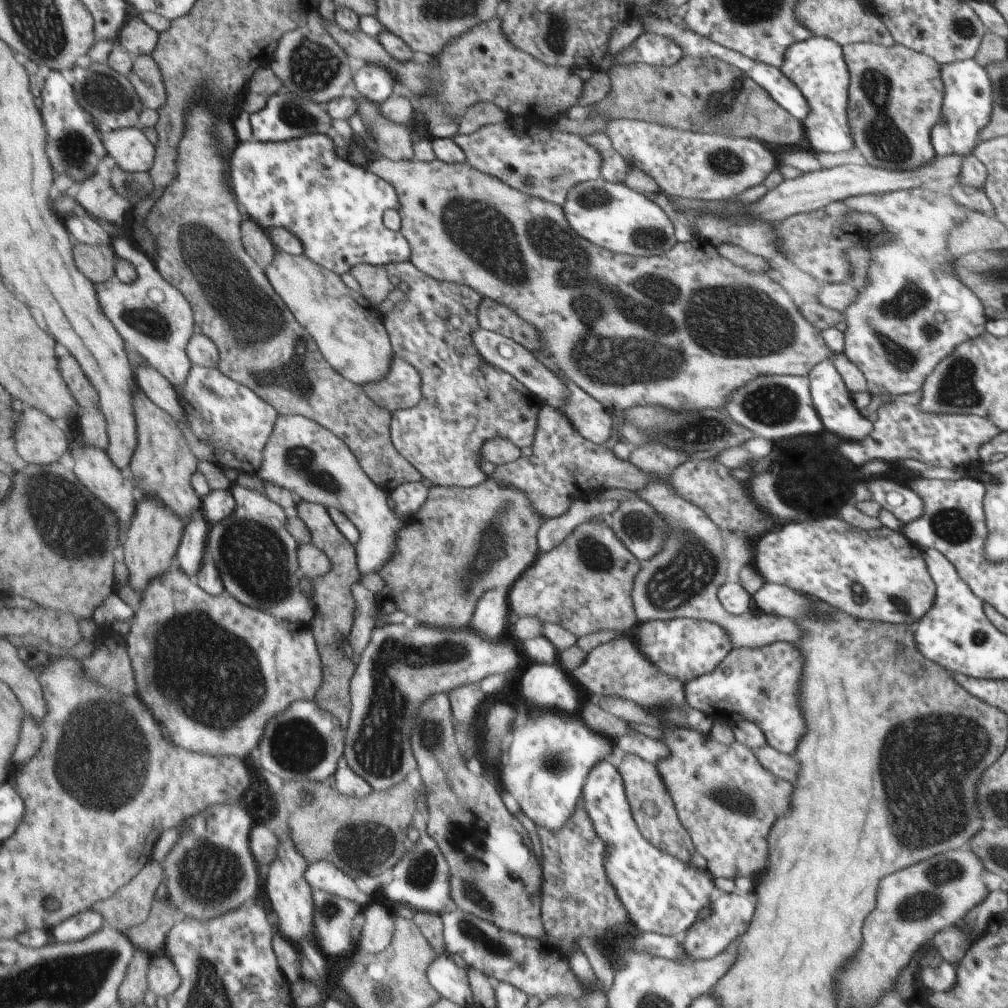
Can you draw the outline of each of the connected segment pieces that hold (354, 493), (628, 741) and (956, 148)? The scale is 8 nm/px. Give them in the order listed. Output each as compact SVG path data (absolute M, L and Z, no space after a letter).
M299 414L280 415L276 422L276 428L265 445L264 459L257 473L263 480L274 482L290 490L298 500L308 500L324 504L327 508L335 507L342 510L357 525L362 536L356 545L358 567L361 574L378 572L394 555L398 532L401 527L404 527L406 519L399 518L395 514L394 509L389 506L390 492L381 488L368 475L366 468L361 466L360 460L350 446L320 422Z
M641 733L615 736L614 744L617 750L638 756L652 765L670 758L670 750L665 743L650 739Z
M973 59L940 65L943 84L943 102L939 122L931 130L931 145L935 156L969 155L973 153L978 132L989 122L992 111L992 84L988 73Z

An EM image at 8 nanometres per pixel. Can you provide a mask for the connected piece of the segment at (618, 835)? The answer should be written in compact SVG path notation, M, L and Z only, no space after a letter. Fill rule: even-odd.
M601 759L591 768L582 794L584 809L606 844L606 877L624 904L630 924L643 933L683 936L697 920L700 908L709 905L718 894L709 872L661 852L641 836L631 816L621 776L609 760Z

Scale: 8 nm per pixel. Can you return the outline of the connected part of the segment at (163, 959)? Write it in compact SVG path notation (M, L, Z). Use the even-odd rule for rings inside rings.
M165 949L152 957L148 985L155 996L169 998L182 983L181 975L174 960L165 953Z

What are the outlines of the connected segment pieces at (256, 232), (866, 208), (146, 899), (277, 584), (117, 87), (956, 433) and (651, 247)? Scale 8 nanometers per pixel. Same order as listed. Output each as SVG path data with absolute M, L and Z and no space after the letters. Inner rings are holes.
M249 217L242 224L242 240L249 256L252 256L258 265L264 268L273 264L276 246L267 231Z
M915 187L907 190L891 191L883 194L864 194L847 197L843 200L843 204L849 210L869 212L873 214L883 224L883 228L879 233L885 233L889 235L889 244L885 246L878 245L875 248L867 246L867 250L870 252L871 258L868 260L868 266L866 268L866 275L868 276L868 282L862 291L858 292L858 297L852 305L846 307L842 313L844 316L845 324L847 328L844 331L844 355L857 367L857 370L861 371L863 378L866 380L866 390L872 394L878 395L893 395L898 396L900 394L907 394L908 392L915 392L922 387L925 377L935 368L935 365L947 356L954 346L957 346L960 342L975 338L981 333L985 333L984 324L988 322L988 318L984 315L984 307L980 303L980 299L968 289L952 271L952 262L955 258L948 254L946 250L946 234L953 226L957 226L961 219L964 217L964 213L961 209L957 209L953 204L951 196L944 196L927 189Z
M153 858L142 869L141 874L119 887L111 898L103 899L91 907L104 914L105 924L126 934L150 917L156 901L155 892L166 878L162 864Z
M238 482L230 485L237 506L235 512L220 522L211 526L208 534L207 548L212 550L214 561L220 570L226 589L243 604L260 608L279 620L293 622L311 622L316 616L315 604L311 602L300 589L300 566L298 563L298 540L288 529L288 518L284 508L273 502L265 492L259 489L247 488Z
M91 62L88 67L74 66L72 70L72 75L75 78L74 81L74 91L82 104L84 109L91 114L94 118L94 123L98 128L108 128L108 127L135 127L139 124L139 112L144 108L135 88L133 88L132 82L127 78L126 75L122 75L111 68L109 62L96 63Z
M900 400L890 401L877 408L877 420L872 423L872 430L860 441L843 441L838 448L838 453L843 461L853 467L869 462L870 460L881 460L887 462L900 462L907 459L919 461L930 467L940 469L955 469L956 466L980 460L978 448L984 442L987 442L999 431L994 424L991 424L984 417L977 415L955 415L948 412L947 415L926 415L922 413L917 405L910 405Z
M601 176L572 186L561 208L569 226L580 237L612 253L634 257L657 256L677 243L671 220L657 203L644 193L610 183Z

